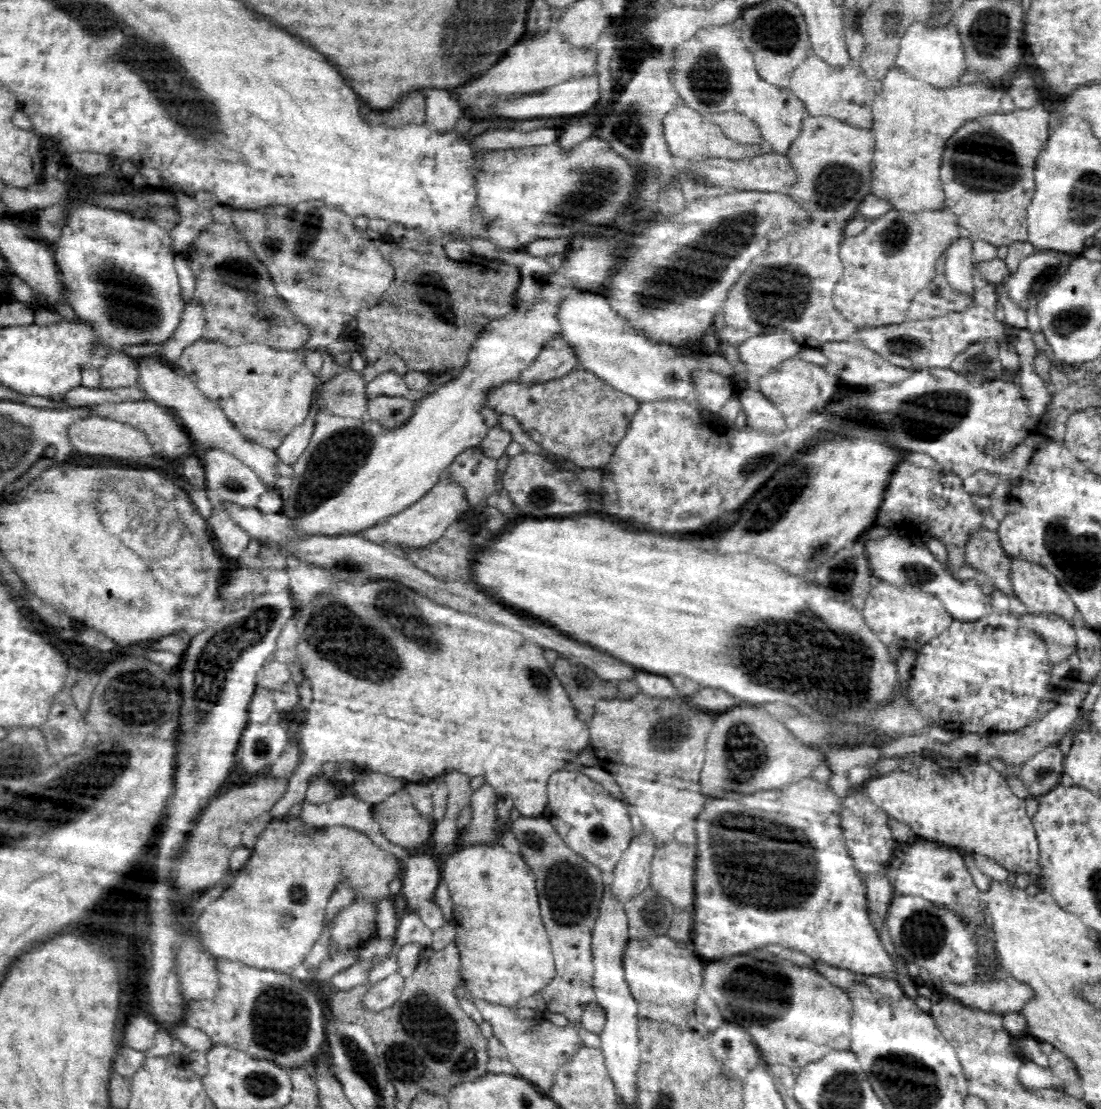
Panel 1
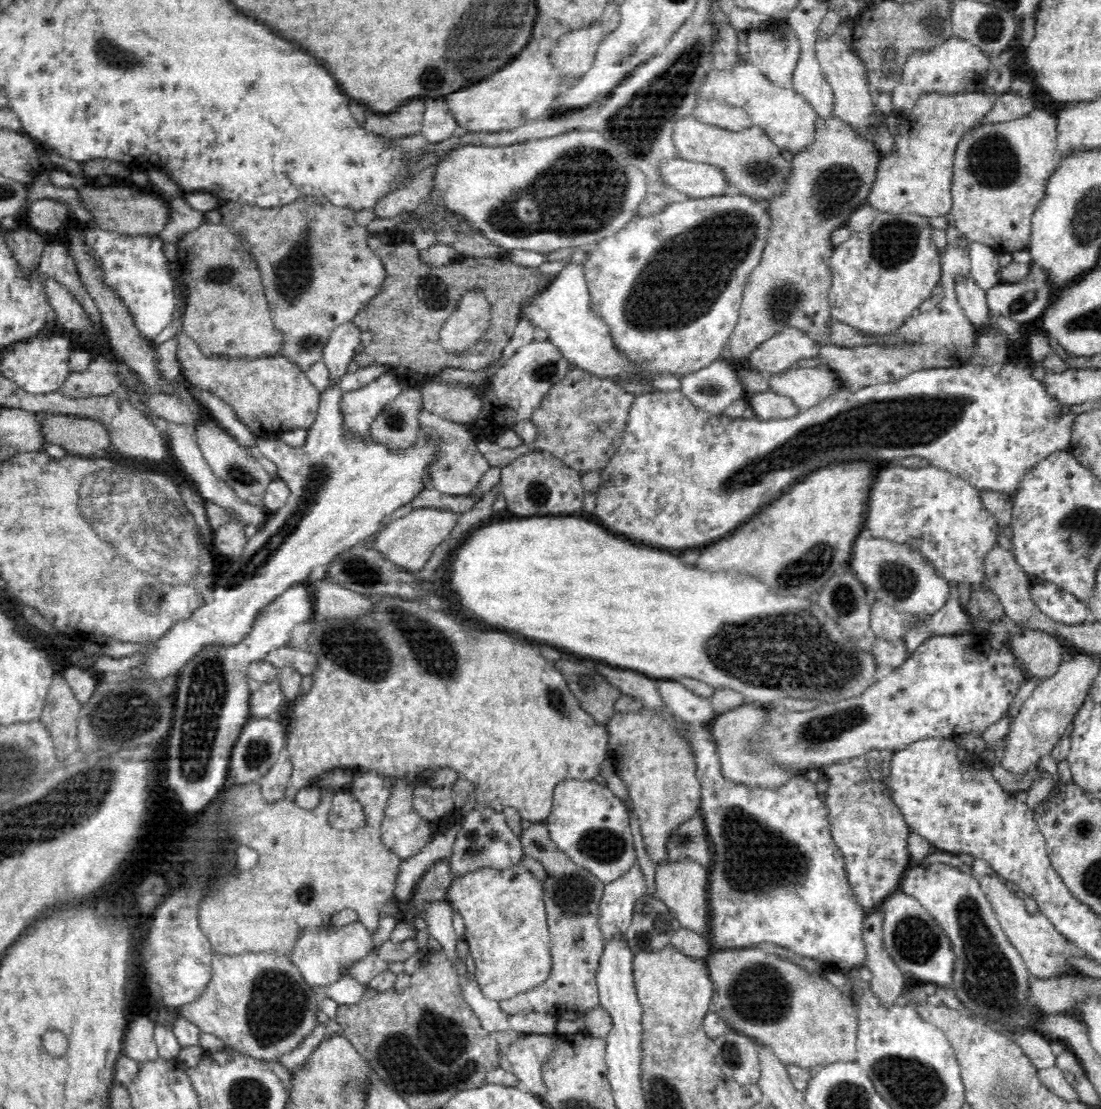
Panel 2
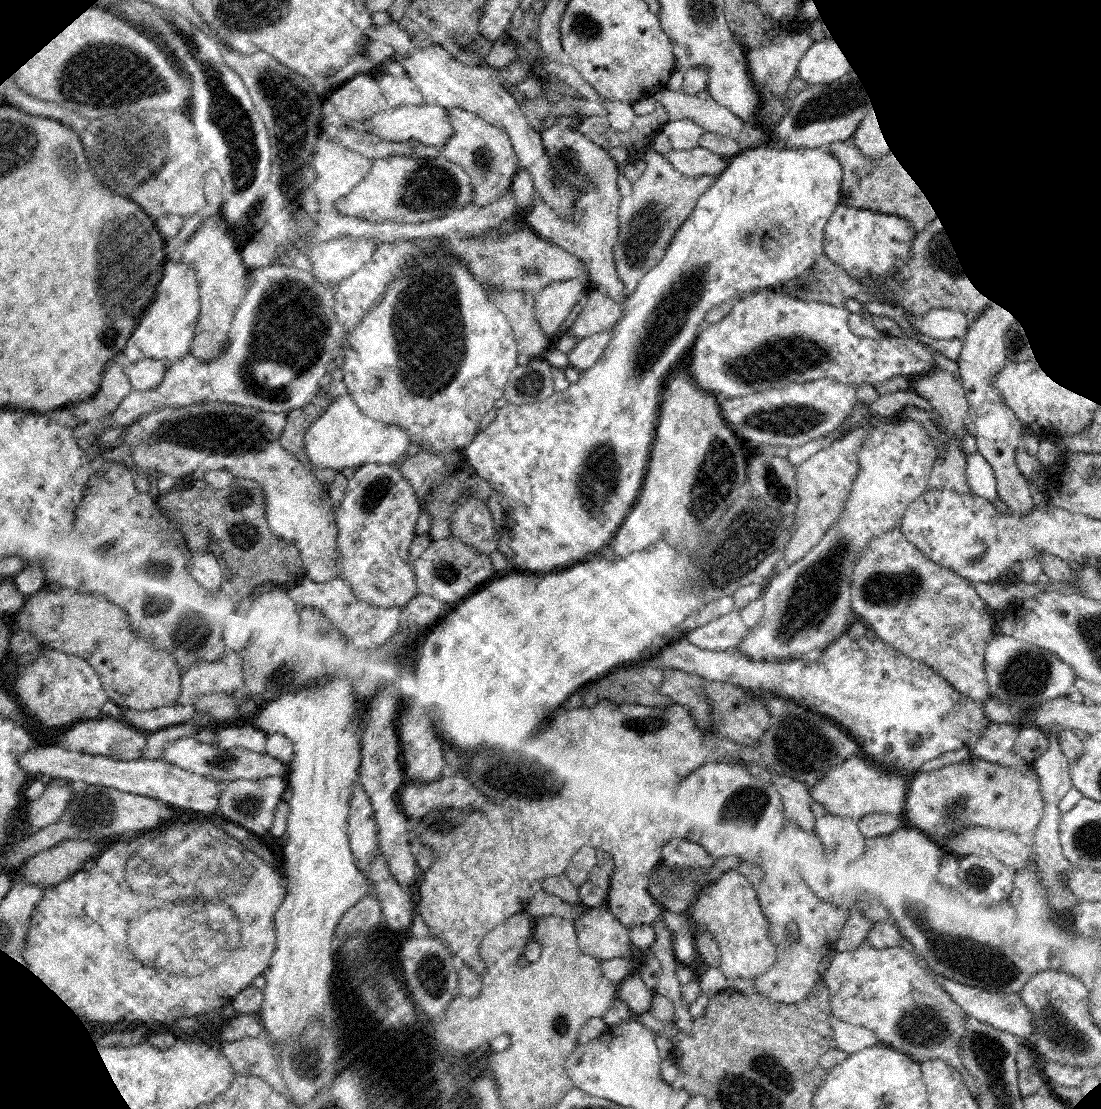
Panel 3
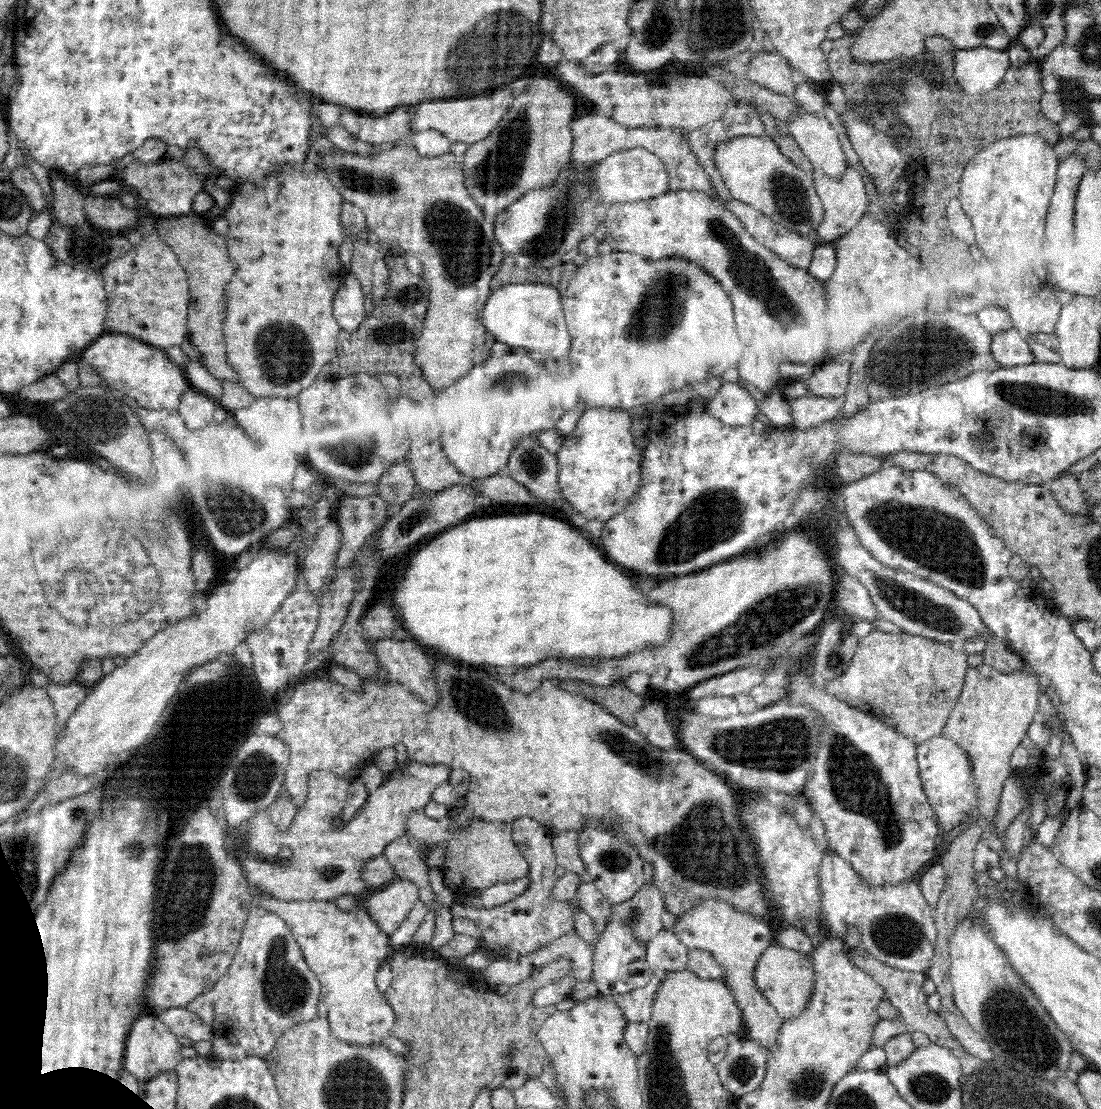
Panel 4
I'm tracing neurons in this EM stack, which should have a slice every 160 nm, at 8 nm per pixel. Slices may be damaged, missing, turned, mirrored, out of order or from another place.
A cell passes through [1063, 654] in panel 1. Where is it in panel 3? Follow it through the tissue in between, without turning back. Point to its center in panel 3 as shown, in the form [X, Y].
[945, 391]

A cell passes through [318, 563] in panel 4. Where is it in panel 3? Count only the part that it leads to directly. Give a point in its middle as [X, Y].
[363, 829]

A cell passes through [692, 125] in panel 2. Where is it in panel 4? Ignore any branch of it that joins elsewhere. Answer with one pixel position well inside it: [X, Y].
[756, 172]

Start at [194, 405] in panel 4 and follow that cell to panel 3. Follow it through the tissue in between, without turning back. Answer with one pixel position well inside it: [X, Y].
[189, 753]

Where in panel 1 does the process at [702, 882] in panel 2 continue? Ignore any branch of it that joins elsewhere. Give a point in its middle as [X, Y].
[674, 868]

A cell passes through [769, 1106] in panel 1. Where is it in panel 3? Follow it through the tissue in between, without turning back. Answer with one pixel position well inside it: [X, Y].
[1097, 918]

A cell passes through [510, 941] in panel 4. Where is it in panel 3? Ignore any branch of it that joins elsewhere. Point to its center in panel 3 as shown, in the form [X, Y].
[682, 853]

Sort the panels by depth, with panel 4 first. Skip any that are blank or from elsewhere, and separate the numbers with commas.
4, 3, 2, 1

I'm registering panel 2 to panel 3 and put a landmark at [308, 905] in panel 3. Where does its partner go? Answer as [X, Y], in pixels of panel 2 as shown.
[203, 628]

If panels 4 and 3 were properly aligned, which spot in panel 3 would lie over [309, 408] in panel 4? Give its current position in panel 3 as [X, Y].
[246, 663]

